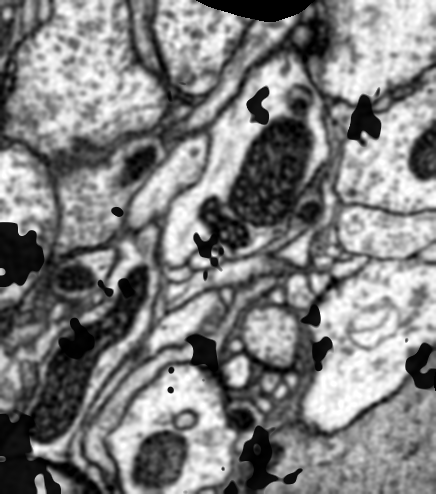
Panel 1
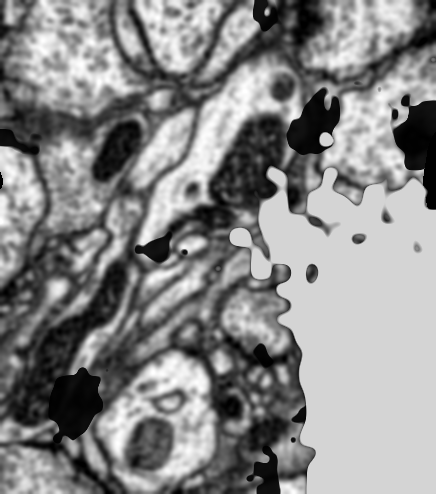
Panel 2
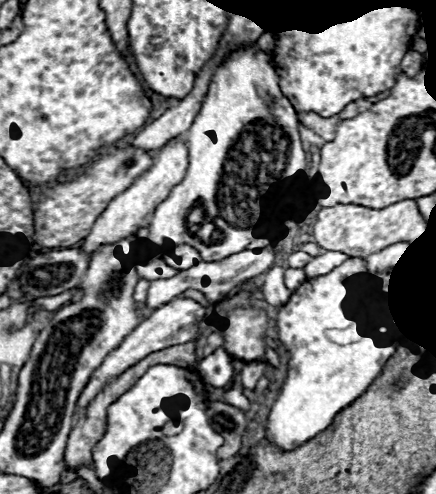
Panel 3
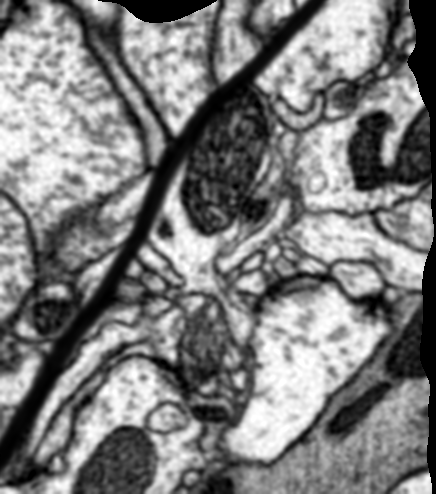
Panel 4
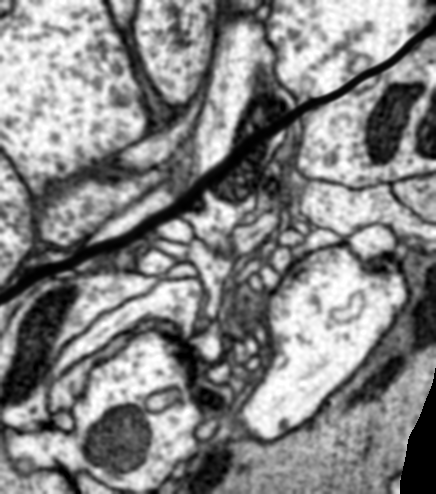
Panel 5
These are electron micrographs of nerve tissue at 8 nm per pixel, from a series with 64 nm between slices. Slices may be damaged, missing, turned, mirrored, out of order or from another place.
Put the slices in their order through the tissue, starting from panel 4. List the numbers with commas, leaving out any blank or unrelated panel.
4, 5, 3, 1, 2

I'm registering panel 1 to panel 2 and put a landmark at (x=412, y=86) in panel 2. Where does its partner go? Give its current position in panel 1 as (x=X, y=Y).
(x=429, y=105)

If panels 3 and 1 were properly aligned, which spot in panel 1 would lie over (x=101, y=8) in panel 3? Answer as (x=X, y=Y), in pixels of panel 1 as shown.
(x=127, y=4)

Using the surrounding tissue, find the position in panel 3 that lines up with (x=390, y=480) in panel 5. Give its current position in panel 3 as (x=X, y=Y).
(x=406, y=486)

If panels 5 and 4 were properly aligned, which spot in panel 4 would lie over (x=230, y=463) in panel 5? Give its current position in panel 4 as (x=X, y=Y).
(x=240, y=476)

